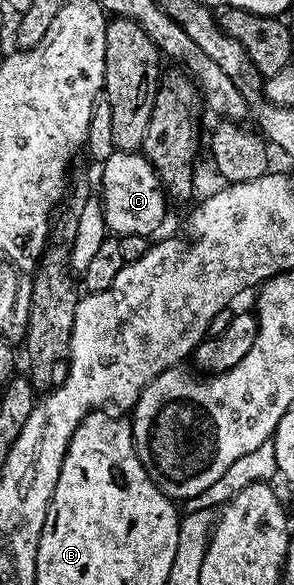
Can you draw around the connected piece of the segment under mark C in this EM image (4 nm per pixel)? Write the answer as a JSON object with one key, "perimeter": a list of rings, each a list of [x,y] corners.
{"perimeter":[[[117,150],[110,154],[108,160],[103,161],[104,168],[104,221],[109,233],[117,237],[146,236],[160,228],[164,220],[164,200],[166,189],[160,182],[160,175],[156,172],[147,156],[140,152],[121,152]]]}

